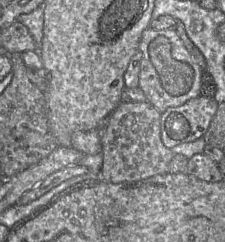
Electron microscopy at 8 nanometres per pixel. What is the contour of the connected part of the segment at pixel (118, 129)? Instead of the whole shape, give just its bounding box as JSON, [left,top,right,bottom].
[98,101,174,183]

